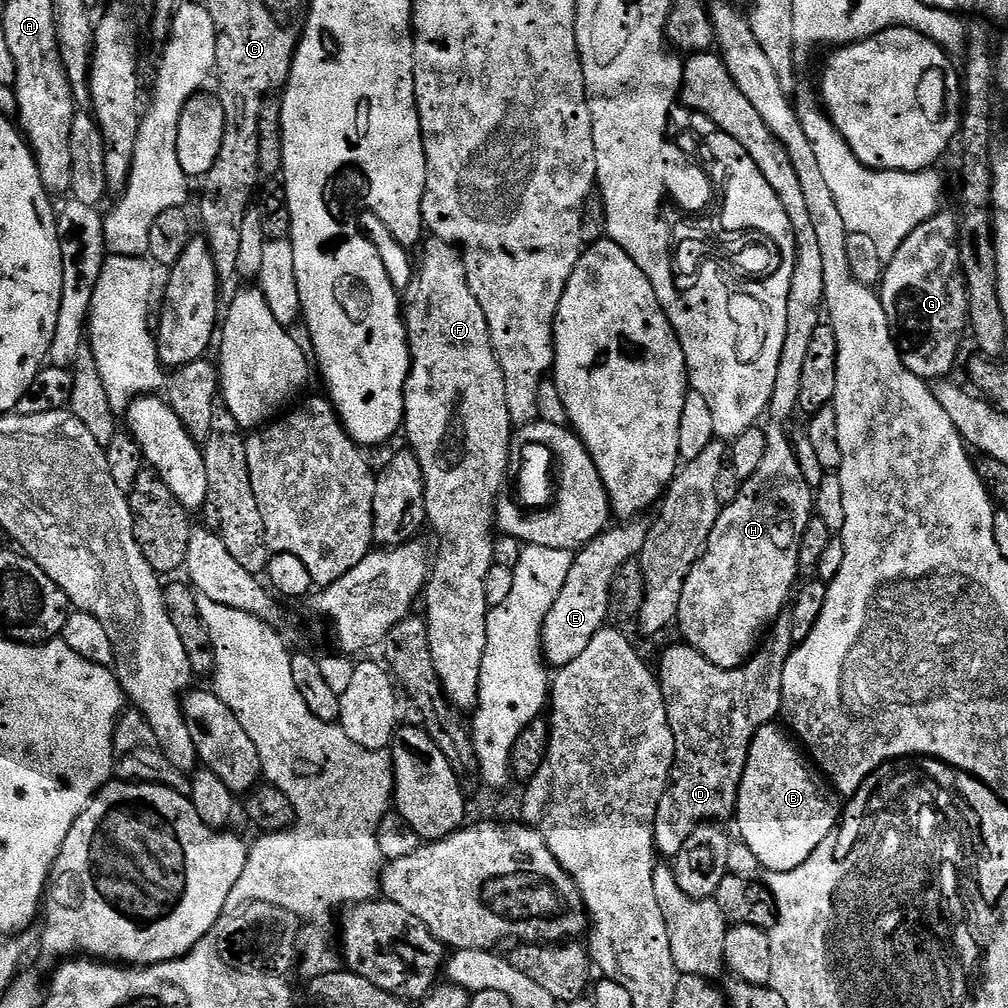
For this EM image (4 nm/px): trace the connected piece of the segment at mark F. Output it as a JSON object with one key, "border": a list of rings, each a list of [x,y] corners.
{"border":[[[429,235],[423,241],[420,252],[420,269],[412,280],[412,285],[402,292],[402,315],[404,317],[404,329],[408,331],[408,355],[410,363],[408,366],[408,377],[404,383],[404,423],[402,425],[403,435],[408,435],[407,447],[418,458],[418,466],[422,468],[424,479],[424,497],[426,498],[426,521],[427,527],[436,531],[440,539],[440,553],[435,553],[430,564],[428,582],[422,593],[422,604],[428,607],[426,619],[428,621],[428,633],[430,634],[430,650],[434,654],[434,668],[438,670],[438,678],[442,682],[444,692],[449,700],[461,710],[471,709],[476,703],[476,696],[479,694],[478,678],[482,670],[482,654],[486,650],[486,622],[490,605],[488,602],[488,591],[486,582],[492,569],[496,556],[496,540],[492,537],[492,528],[497,527],[496,515],[498,506],[496,499],[501,499],[502,493],[508,484],[508,474],[512,463],[512,442],[514,439],[514,425],[510,418],[510,406],[506,406],[506,378],[502,374],[500,360],[496,357],[496,351],[490,338],[490,330],[486,322],[486,314],[482,314],[482,306],[478,306],[478,298],[474,298],[474,290],[468,285],[468,275],[461,249],[455,244],[446,242],[442,238]]]}

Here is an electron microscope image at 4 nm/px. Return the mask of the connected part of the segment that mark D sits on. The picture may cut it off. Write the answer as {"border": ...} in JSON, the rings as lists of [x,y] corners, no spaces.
{"border":[[[687,642],[679,643],[665,650],[658,667],[676,747],[672,779],[658,806],[655,822],[656,850],[661,857],[668,856],[664,858],[675,858],[682,850],[682,842],[700,824],[735,813],[736,795],[754,734],[781,715],[782,702],[782,680],[776,680],[776,688],[764,688],[764,684],[748,680],[748,672],[756,668],[754,658],[745,660],[739,668],[719,668]]]}

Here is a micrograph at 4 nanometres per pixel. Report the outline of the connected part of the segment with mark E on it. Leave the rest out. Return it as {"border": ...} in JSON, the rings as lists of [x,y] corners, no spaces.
{"border":[[[636,518],[621,523],[624,524],[621,528],[609,527],[573,555],[570,574],[566,574],[566,586],[562,586],[554,606],[550,606],[550,614],[546,614],[544,623],[544,659],[553,669],[559,670],[574,662],[574,658],[590,646],[590,638],[609,623],[608,607],[616,575],[622,566],[639,557],[648,540],[650,528],[642,521]]]}

